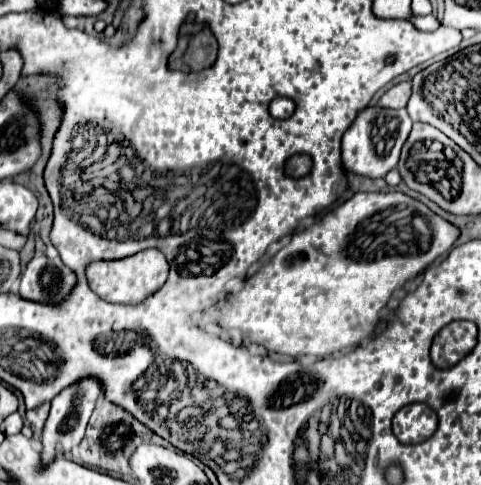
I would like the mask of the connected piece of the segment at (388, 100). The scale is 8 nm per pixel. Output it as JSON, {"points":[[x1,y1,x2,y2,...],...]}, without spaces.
{"points":[[401,81,397,85,393,85,389,91,385,91,379,99,381,107,389,107,389,109,405,109,407,101,411,97,411,83,409,81]]}

